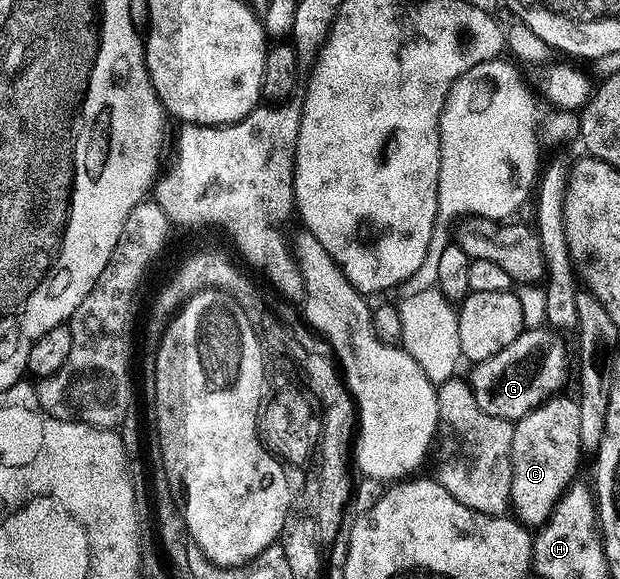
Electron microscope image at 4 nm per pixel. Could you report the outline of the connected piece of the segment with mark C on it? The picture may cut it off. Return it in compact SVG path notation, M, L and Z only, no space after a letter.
M562 395L551 396L549 400L531 410L527 416L522 417L514 424L512 454L510 455L512 458L512 494L510 500L513 515L527 526L545 524L564 490L568 485L573 484L579 475L578 459L584 455L584 449L580 442L580 406L573 395L571 397Z

